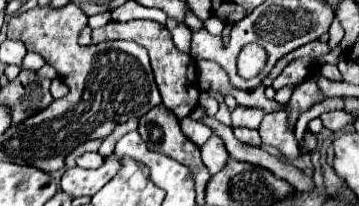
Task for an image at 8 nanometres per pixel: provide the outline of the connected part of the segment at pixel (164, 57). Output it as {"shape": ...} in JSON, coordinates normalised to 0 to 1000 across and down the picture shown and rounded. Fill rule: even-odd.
{"shape":[[[309,102],[281,141],[259,150],[259,199],[309,199],[309,189],[354,189],[398,218],[415,248],[421,277],[421,325],[432,364],[432,403],[443,422],[454,510],[504,587],[515,578],[543,519],[549,519],[549,471],[554,471],[554,413],[549,413],[549,325],[532,267],[499,248],[476,189],[476,160],[460,121],[437,102],[354,102],[354,112],[326,112]]]}

